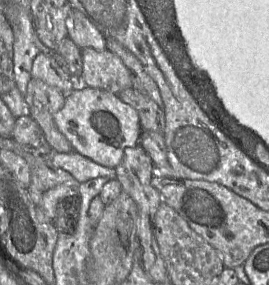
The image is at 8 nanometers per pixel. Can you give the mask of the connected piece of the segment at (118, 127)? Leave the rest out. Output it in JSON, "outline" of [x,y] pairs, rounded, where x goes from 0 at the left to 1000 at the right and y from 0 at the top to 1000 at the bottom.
{"outline":[[[301,295],[242,333],[242,361],[201,404],[201,428],[275,530],[424,593],[454,565],[468,519],[520,505],[528,470],[517,407],[494,375],[420,326]]]}

